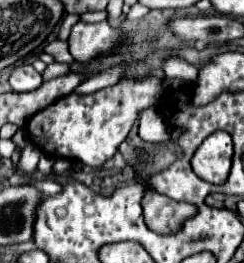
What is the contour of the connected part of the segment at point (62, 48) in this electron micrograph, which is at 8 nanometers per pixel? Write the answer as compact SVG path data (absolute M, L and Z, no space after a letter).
M53 40L45 46L45 52L51 54L55 58L55 62L61 62L61 64L73 64L73 56L69 54L68 42L63 40Z

